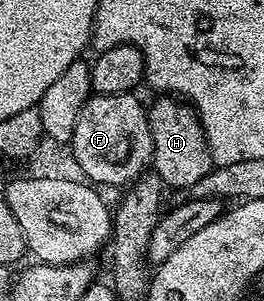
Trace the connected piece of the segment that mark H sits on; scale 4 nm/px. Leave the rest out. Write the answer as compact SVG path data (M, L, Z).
M174 95L156 96L155 102L150 102L147 110L149 131L153 139L151 165L153 171L163 181L168 190L190 190L197 179L209 175L213 167L211 152L205 139L203 124L199 122L199 115L186 100Z

